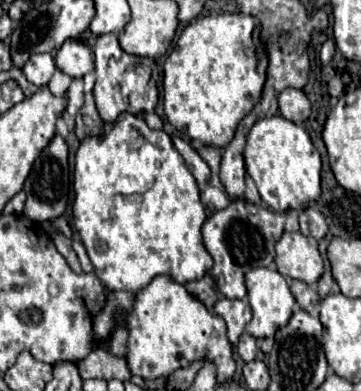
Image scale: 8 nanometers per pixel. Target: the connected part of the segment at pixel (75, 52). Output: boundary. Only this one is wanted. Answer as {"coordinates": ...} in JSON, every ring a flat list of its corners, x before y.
{"coordinates":[[68,39,56,53,56,65,70,77,84,77,94,71,90,47,80,39]]}

